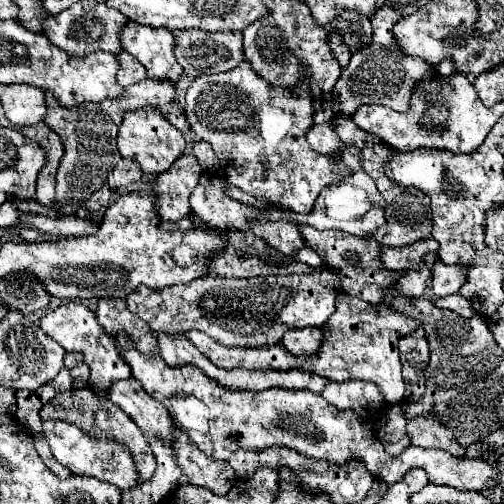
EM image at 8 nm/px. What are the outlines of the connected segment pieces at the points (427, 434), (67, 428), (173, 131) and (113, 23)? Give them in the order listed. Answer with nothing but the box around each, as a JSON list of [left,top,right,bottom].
[[407,415,465,457],[41,419,139,489],[117,107,187,175],[45,1,129,57]]

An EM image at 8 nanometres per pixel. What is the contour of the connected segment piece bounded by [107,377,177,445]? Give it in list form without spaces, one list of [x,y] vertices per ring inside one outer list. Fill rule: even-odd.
[[[129,377],[127,381],[115,381],[111,391],[107,389],[107,399],[121,407],[147,437],[159,437],[165,445],[171,445],[173,431],[177,429],[163,405],[155,401],[145,389]]]

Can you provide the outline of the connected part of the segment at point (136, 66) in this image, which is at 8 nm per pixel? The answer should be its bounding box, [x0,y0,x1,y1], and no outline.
[117,51,147,85]

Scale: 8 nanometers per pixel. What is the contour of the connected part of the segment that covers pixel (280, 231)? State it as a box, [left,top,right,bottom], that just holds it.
[249,221,303,255]

